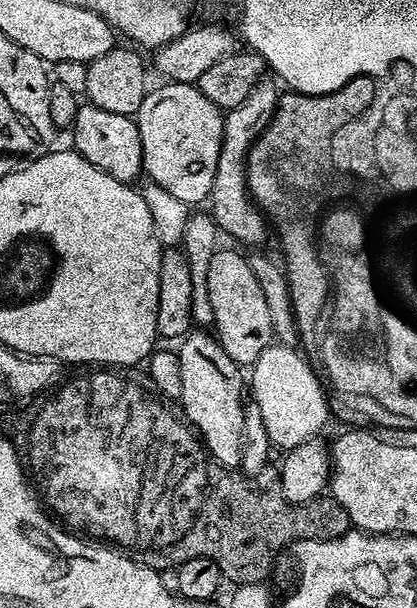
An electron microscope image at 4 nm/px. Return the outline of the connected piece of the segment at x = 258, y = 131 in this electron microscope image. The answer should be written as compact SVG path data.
M264 75L257 80L256 86L250 91L250 95L246 95L246 99L242 99L242 103L238 103L238 107L227 110L224 113L224 130L222 131L222 151L218 151L218 171L214 171L214 183L212 189L208 192L207 204L210 208L212 219L216 223L216 228L221 234L229 233L236 241L241 241L244 245L252 245L248 247L260 247L267 237L270 237L270 226L260 208L252 201L252 196L248 193L248 184L246 183L246 159L252 144L258 139L258 135L262 135L262 131L266 131L266 127L270 123L270 119L274 115L274 111L280 102L281 86L277 84L271 76Z

